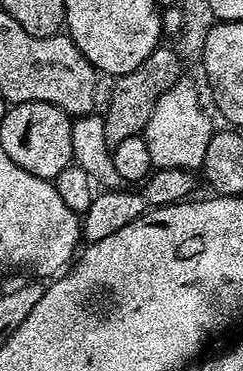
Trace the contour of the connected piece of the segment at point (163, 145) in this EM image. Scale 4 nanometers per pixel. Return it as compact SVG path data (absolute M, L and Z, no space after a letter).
M188 78L177 80L175 86L171 86L171 90L163 94L163 98L159 98L159 103L155 106L155 114L151 114L151 122L147 122L143 133L154 169L200 169L211 132L210 129L201 128L193 140L193 131L196 130L197 124L203 123L204 120L205 116L197 105L196 86Z

